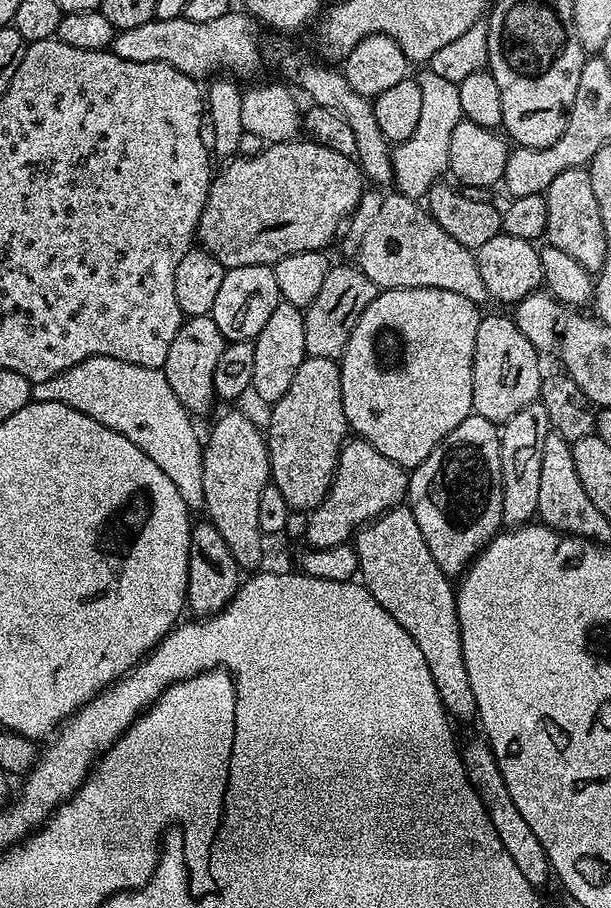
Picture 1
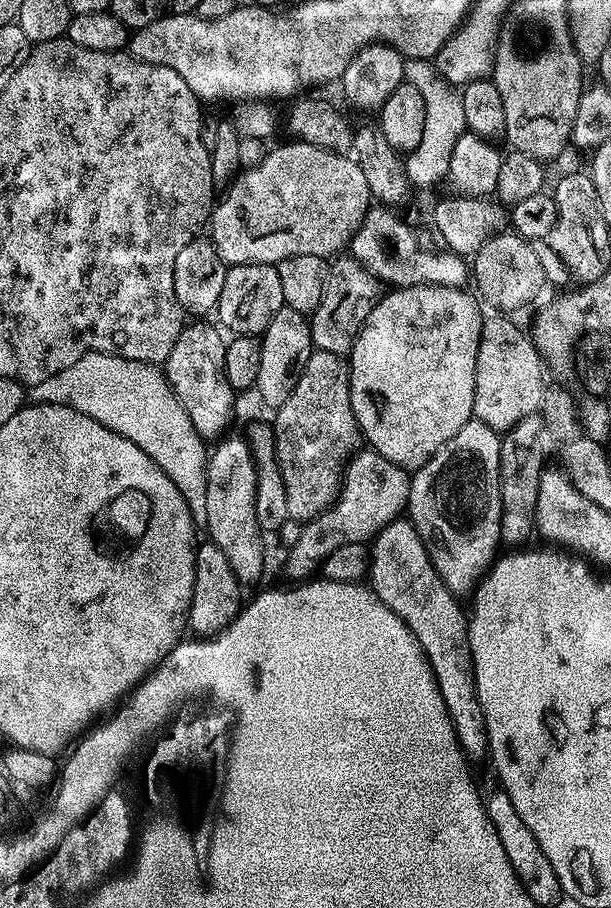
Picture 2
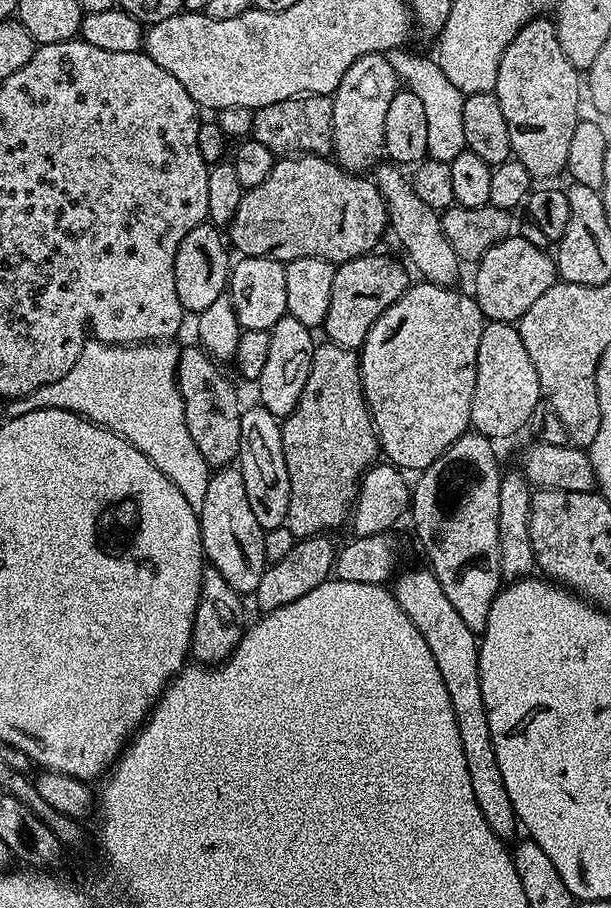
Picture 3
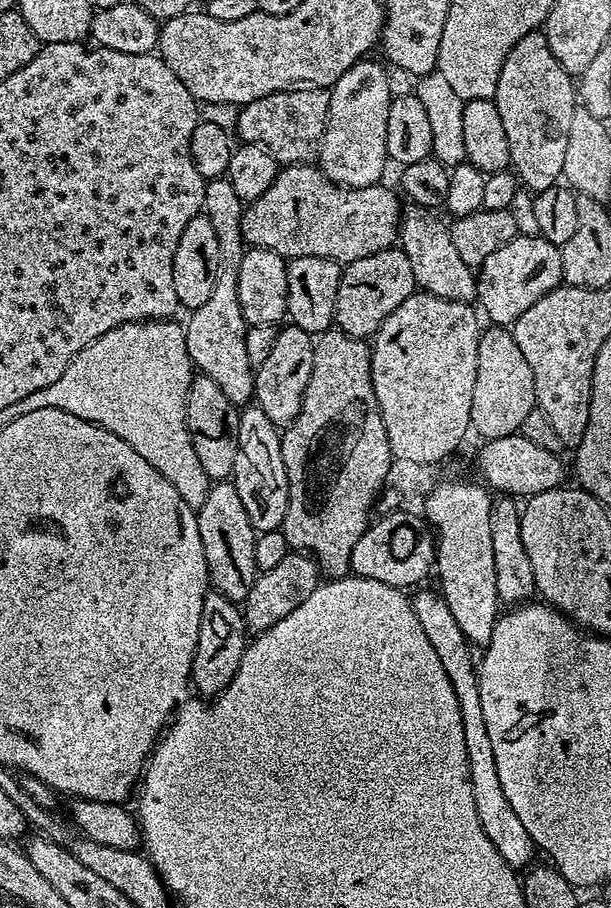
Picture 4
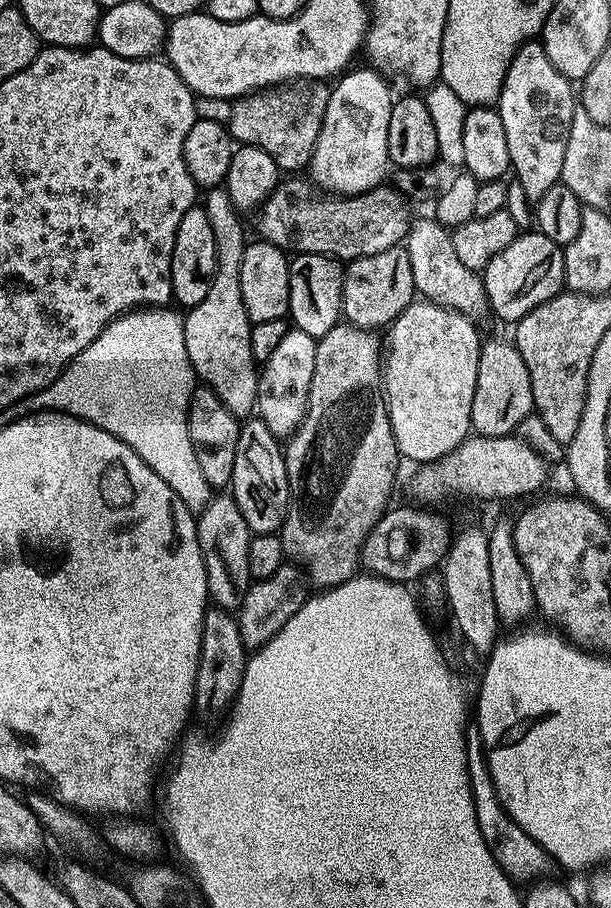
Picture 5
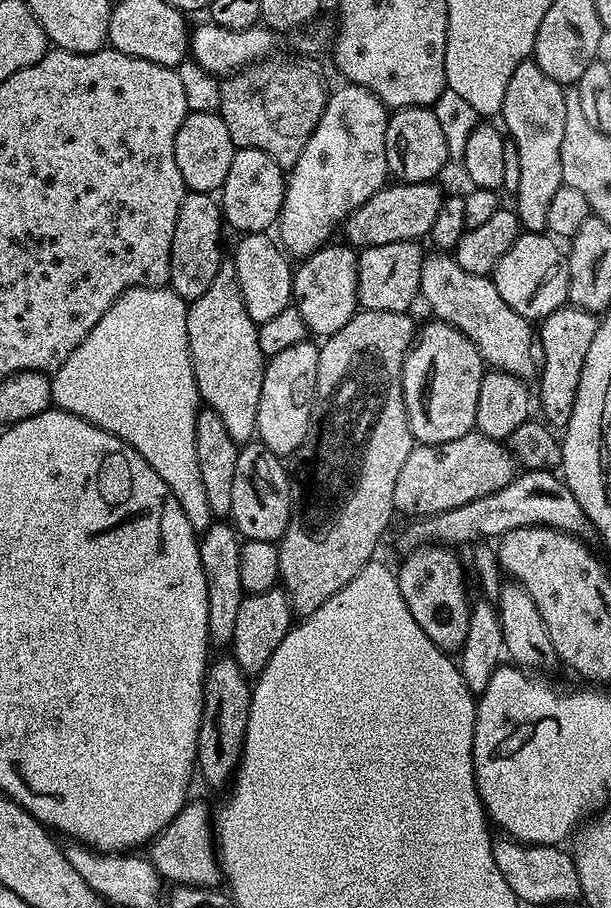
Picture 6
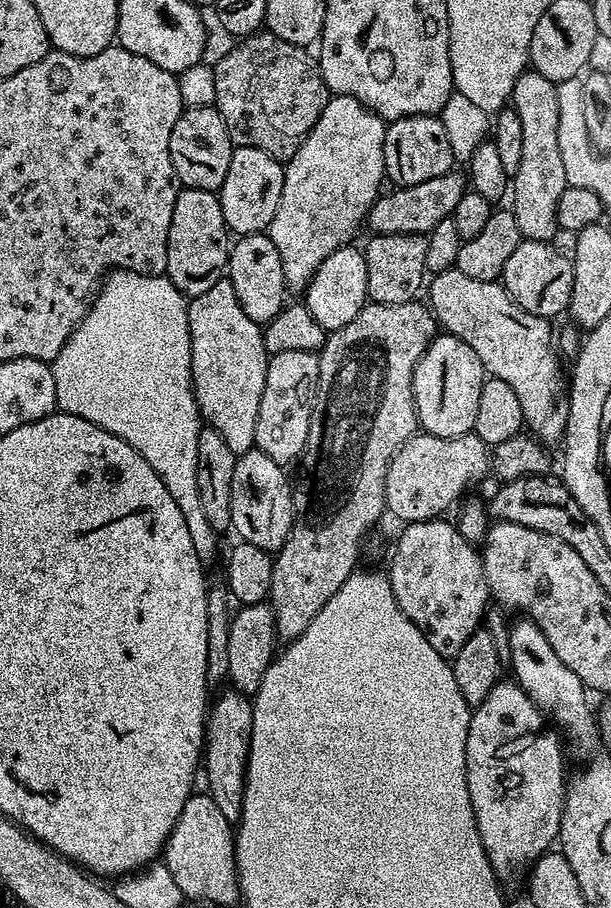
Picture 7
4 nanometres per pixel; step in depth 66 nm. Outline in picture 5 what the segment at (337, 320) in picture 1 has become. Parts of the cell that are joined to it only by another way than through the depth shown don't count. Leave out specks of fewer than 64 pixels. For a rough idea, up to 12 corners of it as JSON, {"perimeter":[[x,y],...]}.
{"perimeter":[[407,247],[351,261],[343,319],[391,325],[414,302]]}

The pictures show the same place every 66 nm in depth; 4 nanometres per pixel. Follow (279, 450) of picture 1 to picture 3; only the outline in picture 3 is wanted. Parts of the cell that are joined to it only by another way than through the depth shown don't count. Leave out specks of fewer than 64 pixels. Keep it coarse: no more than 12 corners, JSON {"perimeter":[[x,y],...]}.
{"perimeter":[[351,348],[280,425],[297,538],[345,527],[381,455]]}

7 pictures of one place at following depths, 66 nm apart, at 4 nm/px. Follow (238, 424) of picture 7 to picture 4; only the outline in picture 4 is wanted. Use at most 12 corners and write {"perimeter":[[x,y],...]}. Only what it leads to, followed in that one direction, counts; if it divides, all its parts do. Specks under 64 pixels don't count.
{"perimeter":[[205,183],[218,278],[184,328],[193,369],[237,406],[256,390],[238,302],[245,201]]}

